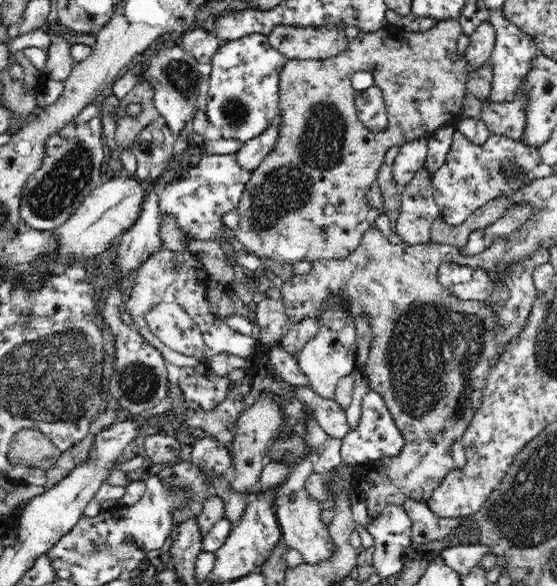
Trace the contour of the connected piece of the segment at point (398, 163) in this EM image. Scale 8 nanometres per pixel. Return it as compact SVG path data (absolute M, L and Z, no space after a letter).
M419 137L400 147L399 154L392 165L394 180L400 187L406 187L414 179L415 173L425 167L428 145L426 138Z

